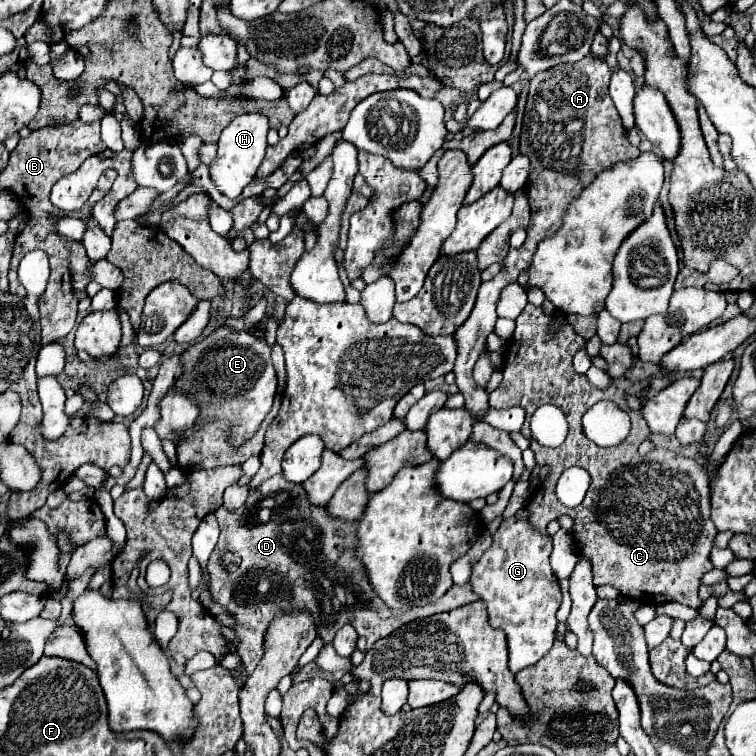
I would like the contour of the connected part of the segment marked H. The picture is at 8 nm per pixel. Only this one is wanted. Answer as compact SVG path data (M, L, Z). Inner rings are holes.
M259 113L239 115L221 131L221 137L217 141L217 157L209 165L209 177L219 193L223 193L229 199L237 199L245 185L251 183L267 149L267 131L267 117Z

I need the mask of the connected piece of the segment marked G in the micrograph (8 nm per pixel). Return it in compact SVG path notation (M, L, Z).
M509 517L493 533L491 547L473 565L469 585L487 603L489 625L503 629L509 645L509 669L519 673L535 665L553 645L555 613L561 605L561 587L549 565L553 539L529 525L527 519Z

